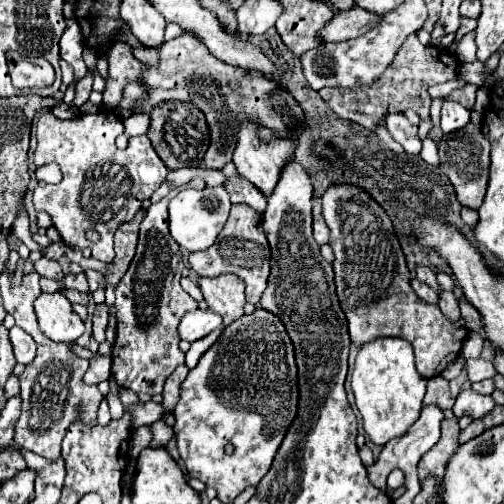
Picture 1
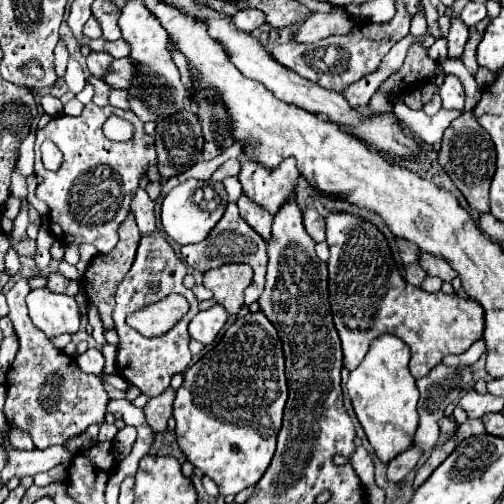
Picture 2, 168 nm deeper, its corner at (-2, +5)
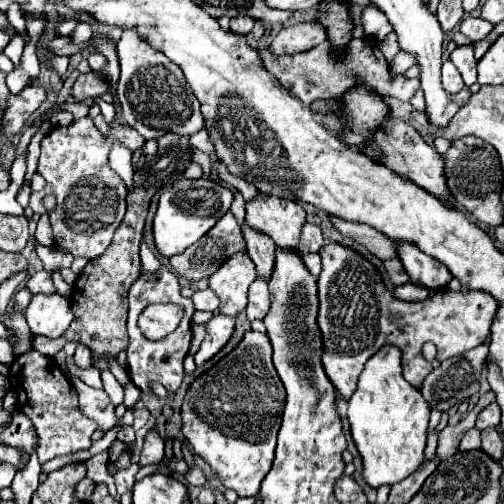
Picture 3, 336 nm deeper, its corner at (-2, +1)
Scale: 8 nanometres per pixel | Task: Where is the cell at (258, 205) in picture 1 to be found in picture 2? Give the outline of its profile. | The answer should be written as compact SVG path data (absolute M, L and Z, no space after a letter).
M246 195L240 197L240 201L238 201L238 209L240 209L242 219L244 219L256 233L260 233L260 237L268 243L268 239L272 237L272 233L270 233L270 227L272 227L272 215L270 215L268 211L264 211L262 207L258 207L256 203L252 203Z

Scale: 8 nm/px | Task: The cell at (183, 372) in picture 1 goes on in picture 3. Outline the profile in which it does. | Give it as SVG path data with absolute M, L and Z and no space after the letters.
M152 427L146 437L144 437L144 447L140 453L140 465L150 465L150 463L160 463L164 459L164 439L158 431L158 427Z

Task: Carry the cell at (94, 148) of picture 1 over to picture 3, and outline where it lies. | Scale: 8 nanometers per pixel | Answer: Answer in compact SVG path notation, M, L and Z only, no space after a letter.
M82 117L70 125L54 127L42 139L38 173L46 179L46 187L40 193L32 193L30 207L44 205L42 199L54 193L58 207L48 213L54 241L72 255L86 259L100 257L112 243L112 235L126 215L126 185L108 165L108 153L116 141L130 151L140 151L146 143L134 127L122 125L118 117L110 123L110 135L102 135L90 117Z

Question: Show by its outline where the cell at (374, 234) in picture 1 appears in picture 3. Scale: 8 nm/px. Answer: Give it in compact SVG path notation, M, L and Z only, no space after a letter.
M328 243L320 249L322 257L322 273L318 277L318 295L320 295L320 331L324 335L324 371L332 379L336 391L344 397L350 397L356 389L356 381L360 371L364 369L364 363L382 347L382 345L394 345L402 351L402 369L404 379L414 385L416 389L422 385L424 377L432 371L432 365L422 355L422 345L432 341L436 345L436 359L444 361L448 357L460 355L472 347L478 347L486 341L490 335L490 325L496 315L496 299L484 291L438 291L436 295L424 299L424 301L402 301L396 299L394 293L384 285L378 269L362 257L352 247L340 245L340 243Z

